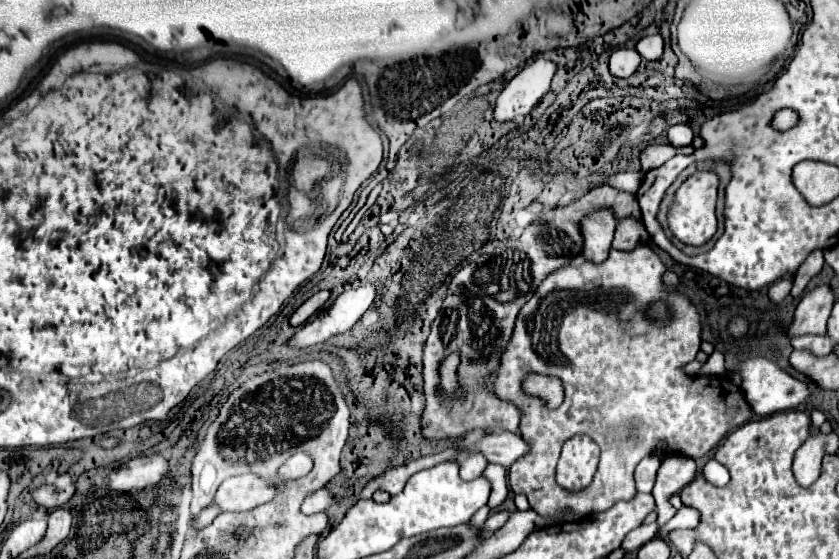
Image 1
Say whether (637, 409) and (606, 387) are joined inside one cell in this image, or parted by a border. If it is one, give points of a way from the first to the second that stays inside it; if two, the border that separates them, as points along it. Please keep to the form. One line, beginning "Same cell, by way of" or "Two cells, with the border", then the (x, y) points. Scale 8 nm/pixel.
Same cell, by way of (621, 399)

